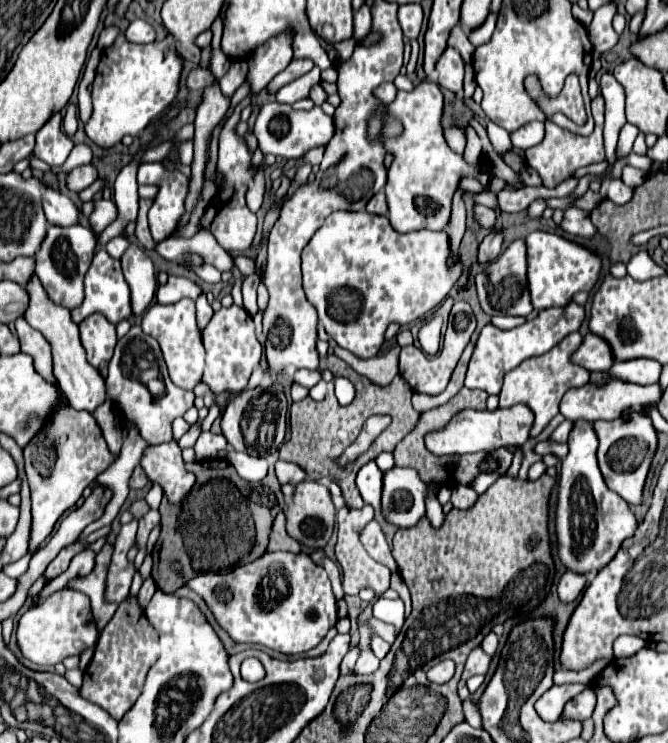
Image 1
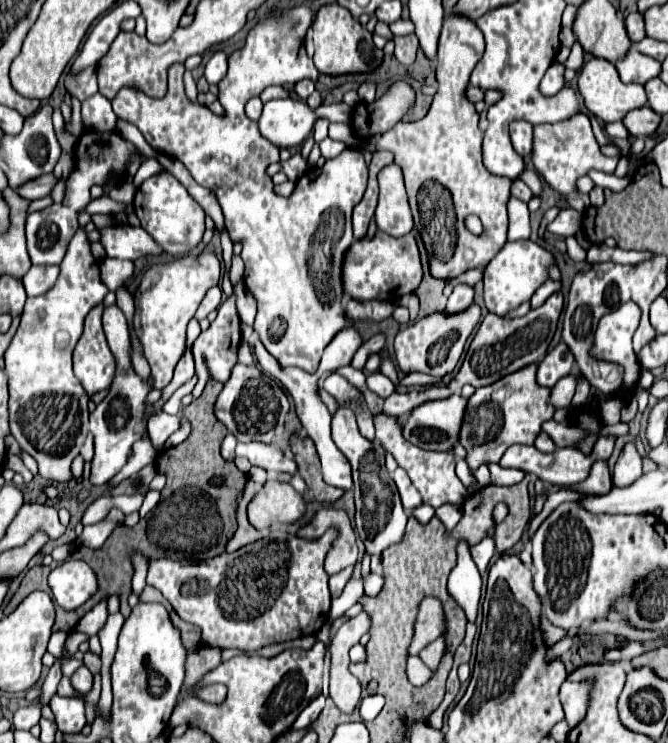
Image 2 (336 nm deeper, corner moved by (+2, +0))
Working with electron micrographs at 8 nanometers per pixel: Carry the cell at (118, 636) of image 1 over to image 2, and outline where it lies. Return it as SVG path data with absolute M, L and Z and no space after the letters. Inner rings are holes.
M81 665L73 675L71 675L71 687L75 689L75 691L79 691L79 693L87 693L89 689L91 689L91 685L93 685L93 675L91 675L91 671L85 667L85 665Z

